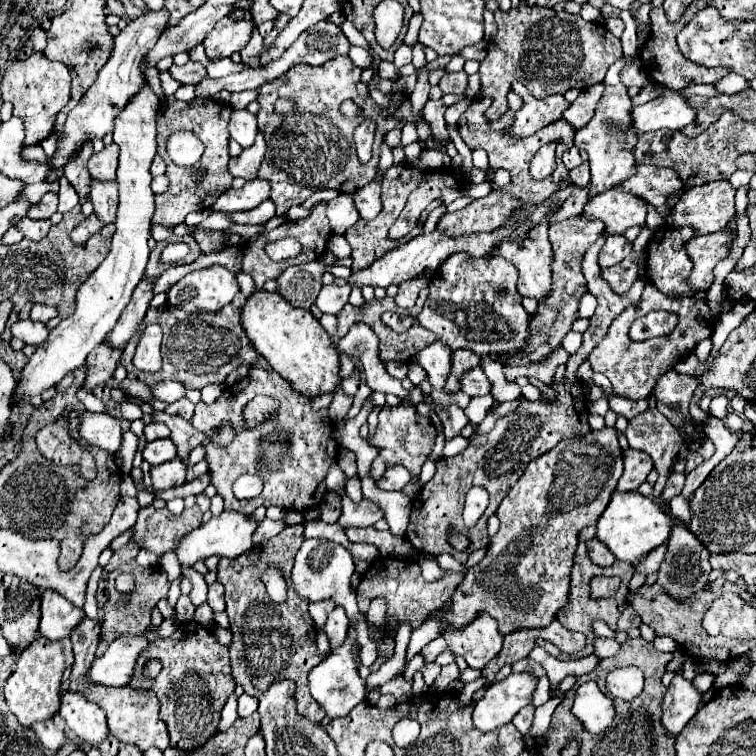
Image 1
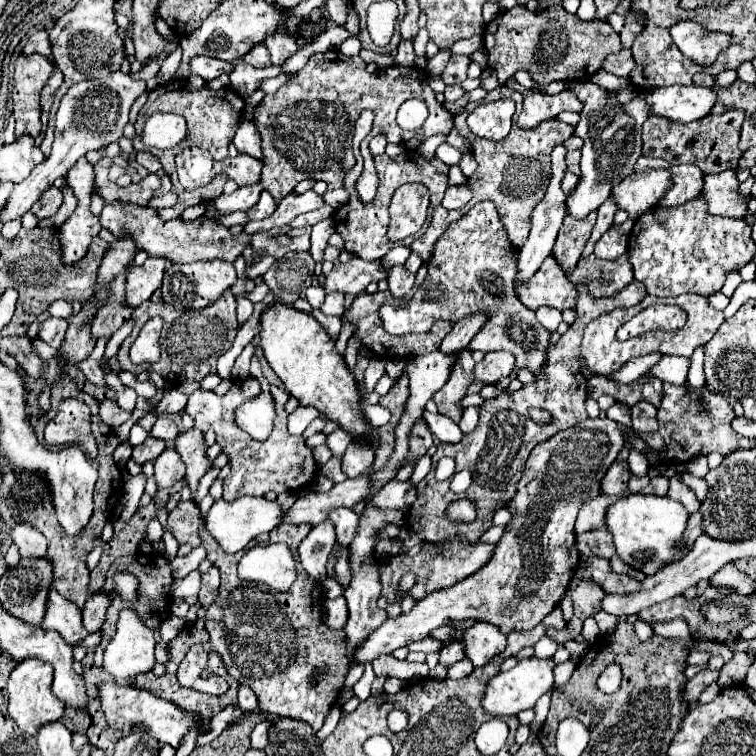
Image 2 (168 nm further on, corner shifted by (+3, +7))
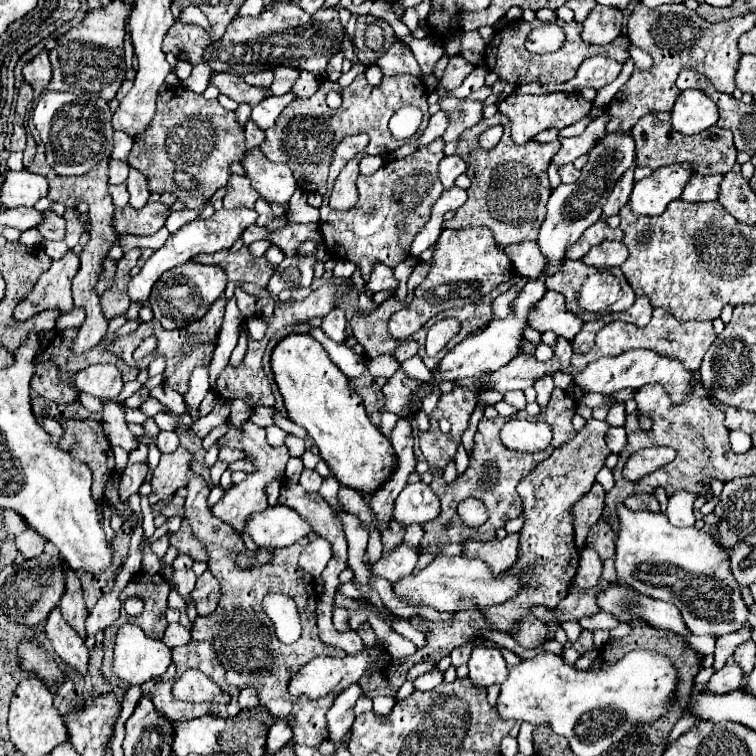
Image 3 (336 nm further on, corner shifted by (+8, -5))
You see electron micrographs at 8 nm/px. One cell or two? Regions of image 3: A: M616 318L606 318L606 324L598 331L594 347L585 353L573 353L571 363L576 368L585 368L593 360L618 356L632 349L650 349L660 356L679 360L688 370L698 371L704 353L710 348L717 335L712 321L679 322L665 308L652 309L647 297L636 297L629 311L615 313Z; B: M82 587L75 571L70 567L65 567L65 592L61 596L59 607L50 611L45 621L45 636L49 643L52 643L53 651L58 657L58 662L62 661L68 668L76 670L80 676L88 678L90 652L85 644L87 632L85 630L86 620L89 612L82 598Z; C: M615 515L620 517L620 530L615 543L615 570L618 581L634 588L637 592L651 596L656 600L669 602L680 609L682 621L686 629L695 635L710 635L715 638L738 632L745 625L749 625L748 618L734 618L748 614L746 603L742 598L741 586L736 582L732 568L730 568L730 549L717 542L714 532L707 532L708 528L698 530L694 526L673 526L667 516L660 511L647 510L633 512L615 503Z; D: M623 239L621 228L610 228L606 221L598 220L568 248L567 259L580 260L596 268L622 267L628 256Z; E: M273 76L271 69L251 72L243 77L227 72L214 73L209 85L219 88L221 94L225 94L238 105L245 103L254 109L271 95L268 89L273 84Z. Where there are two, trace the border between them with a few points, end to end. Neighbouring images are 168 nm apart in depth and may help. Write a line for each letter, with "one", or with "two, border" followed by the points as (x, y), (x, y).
A: two, border (653, 309), (649, 321), (642, 327), (622, 319), (613, 319), (608, 322)
B: two, border (59, 606), (63, 619), (83, 639)
C: one
D: two, border (621, 241), (603, 240), (594, 245), (580, 260)
E: two, border (243, 77), (248, 84), (263, 87), (267, 90)

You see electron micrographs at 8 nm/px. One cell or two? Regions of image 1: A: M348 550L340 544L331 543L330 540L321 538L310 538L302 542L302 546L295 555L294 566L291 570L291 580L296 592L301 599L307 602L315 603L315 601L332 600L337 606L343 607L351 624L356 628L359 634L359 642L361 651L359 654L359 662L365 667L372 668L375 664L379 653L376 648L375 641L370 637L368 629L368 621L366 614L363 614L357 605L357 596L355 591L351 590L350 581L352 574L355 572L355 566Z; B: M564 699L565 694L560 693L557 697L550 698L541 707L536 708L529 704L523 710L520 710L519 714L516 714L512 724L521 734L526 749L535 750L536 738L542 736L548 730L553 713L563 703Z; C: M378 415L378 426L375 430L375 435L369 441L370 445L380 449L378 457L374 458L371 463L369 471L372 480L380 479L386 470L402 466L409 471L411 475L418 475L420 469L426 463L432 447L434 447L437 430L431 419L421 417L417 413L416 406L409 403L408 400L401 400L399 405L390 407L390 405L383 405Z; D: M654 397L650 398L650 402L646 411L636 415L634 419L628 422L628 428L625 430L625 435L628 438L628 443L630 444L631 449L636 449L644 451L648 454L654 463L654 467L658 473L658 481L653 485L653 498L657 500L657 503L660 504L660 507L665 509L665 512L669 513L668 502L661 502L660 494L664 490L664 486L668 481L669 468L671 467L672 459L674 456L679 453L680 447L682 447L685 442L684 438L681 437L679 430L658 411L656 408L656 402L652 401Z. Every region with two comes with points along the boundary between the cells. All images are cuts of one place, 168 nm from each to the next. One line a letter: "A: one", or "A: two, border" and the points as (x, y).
A: one
B: two, border (536, 708), (530, 727), (530, 733), (535, 738)
C: one
D: one

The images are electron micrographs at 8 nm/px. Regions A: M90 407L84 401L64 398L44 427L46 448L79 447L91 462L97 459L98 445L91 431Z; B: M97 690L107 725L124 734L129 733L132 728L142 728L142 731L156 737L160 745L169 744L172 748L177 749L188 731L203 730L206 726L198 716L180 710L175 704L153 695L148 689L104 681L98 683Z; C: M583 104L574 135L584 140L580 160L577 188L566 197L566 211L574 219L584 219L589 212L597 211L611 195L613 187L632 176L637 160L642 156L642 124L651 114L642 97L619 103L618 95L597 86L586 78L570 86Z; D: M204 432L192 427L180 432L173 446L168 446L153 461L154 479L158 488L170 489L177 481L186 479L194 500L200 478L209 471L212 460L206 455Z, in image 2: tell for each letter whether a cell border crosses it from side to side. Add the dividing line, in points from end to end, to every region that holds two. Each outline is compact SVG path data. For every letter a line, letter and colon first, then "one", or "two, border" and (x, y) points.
A: one
B: one
C: one
D: two, border (173, 446), (173, 449), (185, 466), (185, 478)

